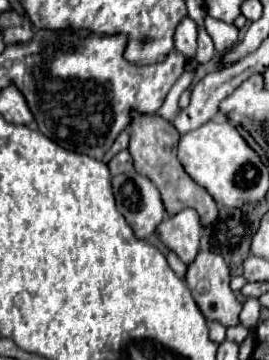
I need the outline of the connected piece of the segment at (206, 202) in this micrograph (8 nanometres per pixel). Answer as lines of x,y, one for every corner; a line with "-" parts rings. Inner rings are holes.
130,111
130,125
128,125
128,133
130,133
130,145
128,151
134,159
134,169
138,173
142,173
144,177
150,177
150,181
154,181
154,185
158,187
160,195
162,195
162,203
166,207
168,213
178,213
184,207
192,207
198,211
200,219
204,225
210,225
216,221
218,217
218,207
216,201
210,197
210,193
200,187
180,165
180,161
176,159
176,147
180,141
180,133
176,131
176,127
162,119
160,115
144,115
138,111

